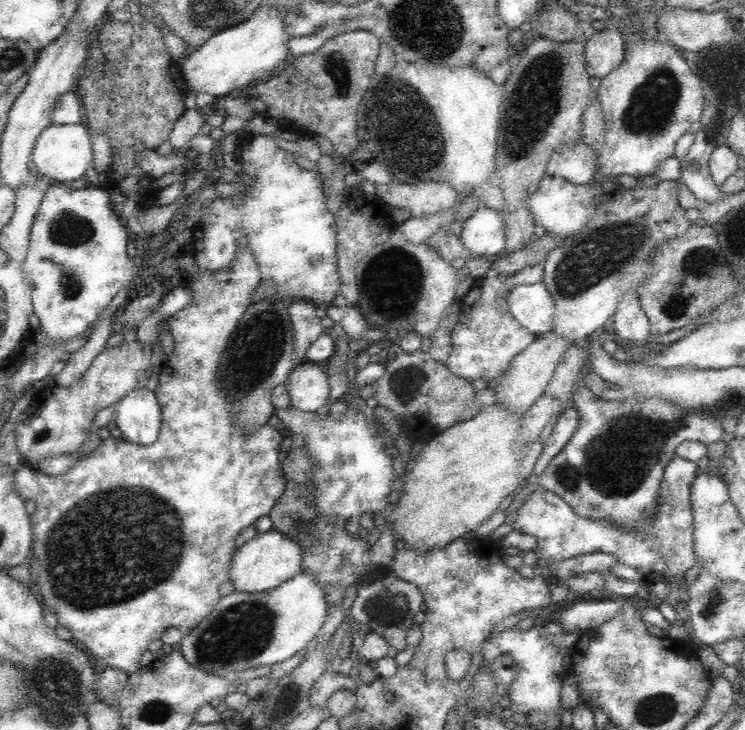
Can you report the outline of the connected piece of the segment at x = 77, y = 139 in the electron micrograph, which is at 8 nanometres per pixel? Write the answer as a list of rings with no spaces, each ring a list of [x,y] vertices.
[[[82,122],[80,124],[60,124],[46,128],[36,140],[32,148],[31,160],[40,174],[46,176],[51,182],[71,183],[84,178],[86,169],[92,164],[92,144],[90,131]]]

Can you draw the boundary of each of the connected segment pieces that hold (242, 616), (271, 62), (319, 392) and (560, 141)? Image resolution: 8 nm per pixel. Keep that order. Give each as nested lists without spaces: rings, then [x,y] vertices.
[[[300,573],[270,592],[246,594],[235,590],[220,598],[213,612],[182,637],[177,649],[204,672],[239,678],[240,674],[232,672],[272,666],[306,648],[322,628],[328,610],[324,587],[310,573]]]
[[[262,8],[246,22],[221,31],[200,47],[189,49],[180,62],[185,90],[198,96],[235,95],[247,88],[251,82],[275,72],[275,67],[290,57],[290,37],[285,30],[285,14],[274,8]]]
[[[299,360],[284,384],[290,404],[299,411],[315,413],[329,398],[328,373],[320,363]]]
[[[540,38],[528,42],[526,49],[519,50],[512,64],[511,73],[504,83],[494,156],[494,175],[504,197],[502,207],[496,211],[504,223],[505,253],[520,250],[535,238],[536,223],[528,209],[530,183],[541,181],[553,152],[581,138],[582,112],[597,96],[590,87],[583,46],[562,45]]]

